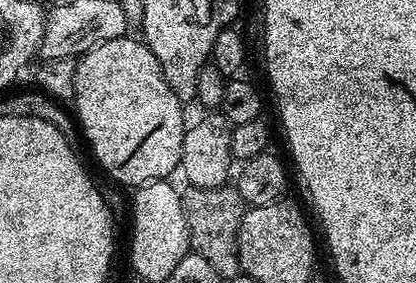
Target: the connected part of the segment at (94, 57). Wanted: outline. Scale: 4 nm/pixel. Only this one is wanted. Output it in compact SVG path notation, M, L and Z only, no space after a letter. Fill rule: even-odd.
M125 34L110 42L96 44L76 60L74 78L74 116L79 131L88 139L96 160L120 184L139 186L155 180L168 180L171 172L179 169L182 158L182 142L186 131L185 105L170 90L170 82L162 74L158 58L143 39Z

